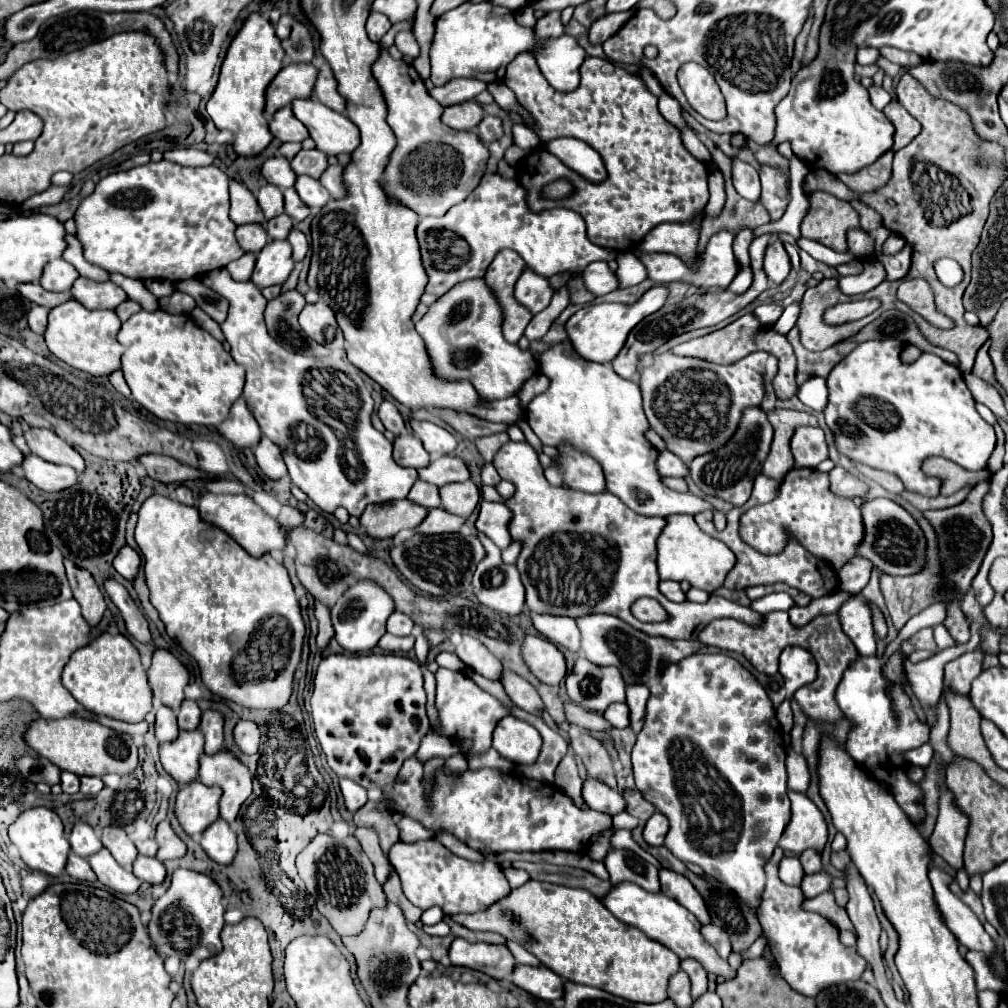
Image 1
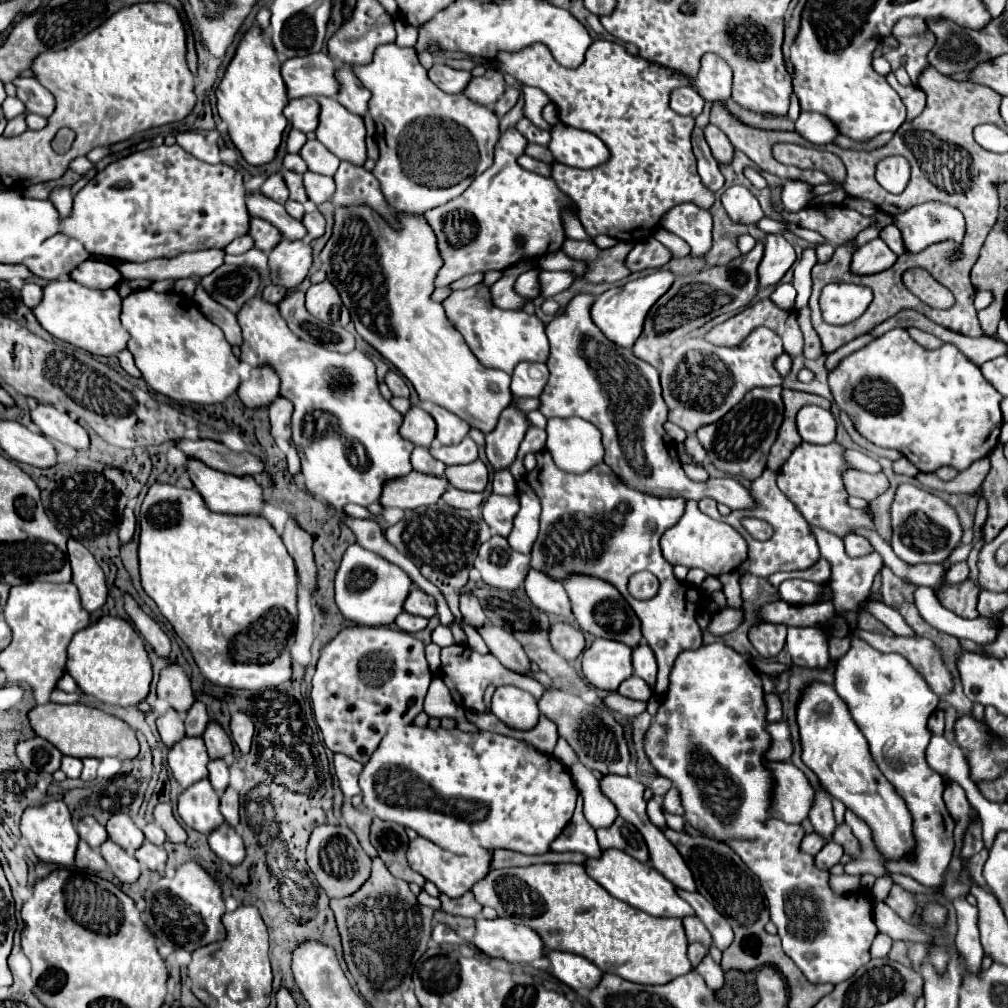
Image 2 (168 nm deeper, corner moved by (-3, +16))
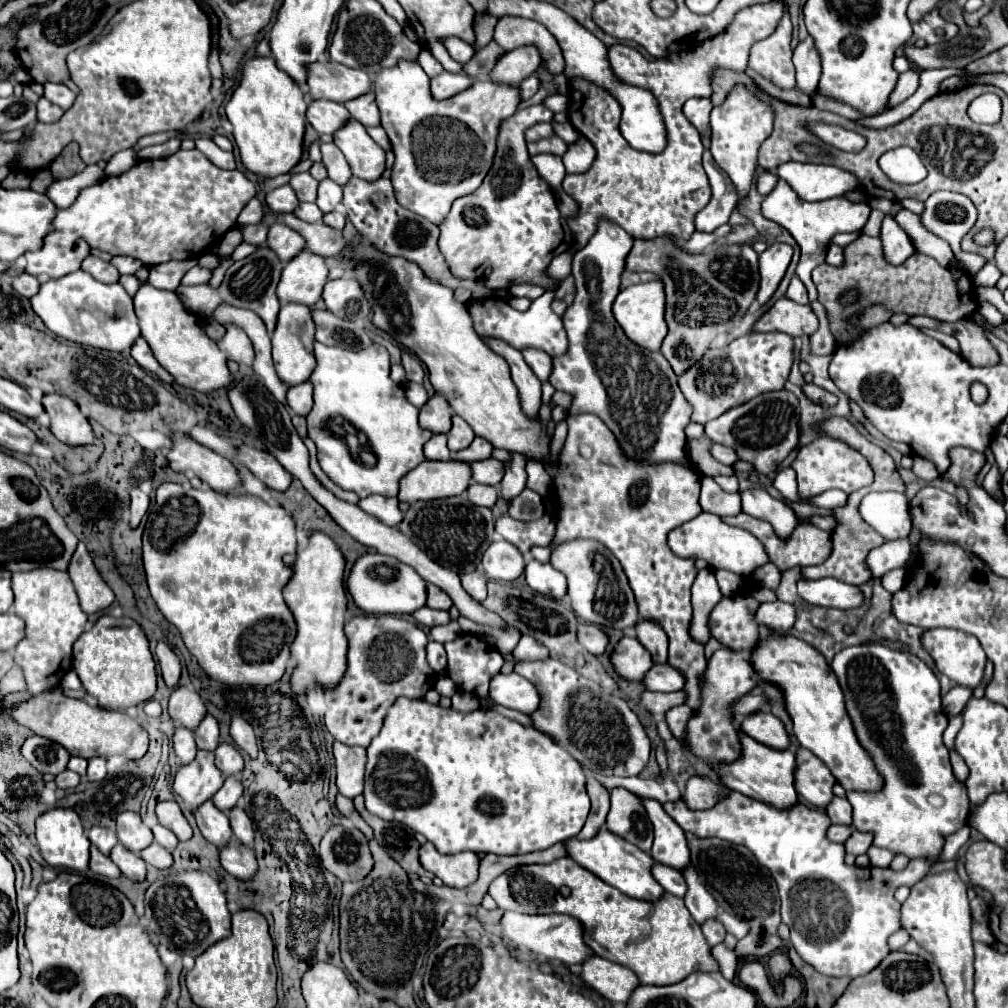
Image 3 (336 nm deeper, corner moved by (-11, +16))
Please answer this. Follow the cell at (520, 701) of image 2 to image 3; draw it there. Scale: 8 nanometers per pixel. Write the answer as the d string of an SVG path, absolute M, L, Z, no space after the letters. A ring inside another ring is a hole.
M516 672L496 674L490 682L490 698L506 708L518 710L522 714L534 712L538 708L538 690Z

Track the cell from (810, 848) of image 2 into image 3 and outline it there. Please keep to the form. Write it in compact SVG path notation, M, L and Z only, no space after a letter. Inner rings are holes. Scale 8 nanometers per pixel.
M838 824L838 826L830 826L828 832L826 832L828 840L830 840L830 842L838 842L838 844L846 842L850 834L852 834L852 830L850 830L848 826L840 826L840 824Z

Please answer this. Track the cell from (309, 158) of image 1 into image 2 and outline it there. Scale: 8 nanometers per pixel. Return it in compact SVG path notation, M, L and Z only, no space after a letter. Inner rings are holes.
M308 140L300 150L300 156L308 164L310 172L316 172L322 176L334 176L340 164L340 160L318 140Z

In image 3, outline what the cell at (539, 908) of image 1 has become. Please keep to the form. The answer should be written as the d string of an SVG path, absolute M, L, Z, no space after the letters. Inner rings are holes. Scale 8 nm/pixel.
M560 858L544 866L510 868L490 884L488 894L502 910L574 916L582 924L584 944L600 958L634 970L640 984L666 986L684 980L692 972L718 970L702 930L684 908L682 898L666 894L664 900L654 904L628 898L570 858Z

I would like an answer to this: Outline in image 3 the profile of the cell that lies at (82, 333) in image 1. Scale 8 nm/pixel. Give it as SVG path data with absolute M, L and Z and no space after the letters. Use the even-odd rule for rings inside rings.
M84 270L72 272L70 276L62 276L58 280L48 280L40 286L40 292L30 298L30 302L46 328L70 342L110 352L124 352L132 348L134 340L140 336L132 298L126 290L120 284L102 284Z

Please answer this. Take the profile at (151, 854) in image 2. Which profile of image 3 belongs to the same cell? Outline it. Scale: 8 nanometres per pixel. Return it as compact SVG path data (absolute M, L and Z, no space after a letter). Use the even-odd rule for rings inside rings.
M152 844L152 846L148 846L146 850L142 850L140 856L142 856L148 864L152 864L152 866L156 866L156 868L168 868L168 866L172 864L172 854L170 854L168 850L164 850L162 846L158 846L158 844Z

